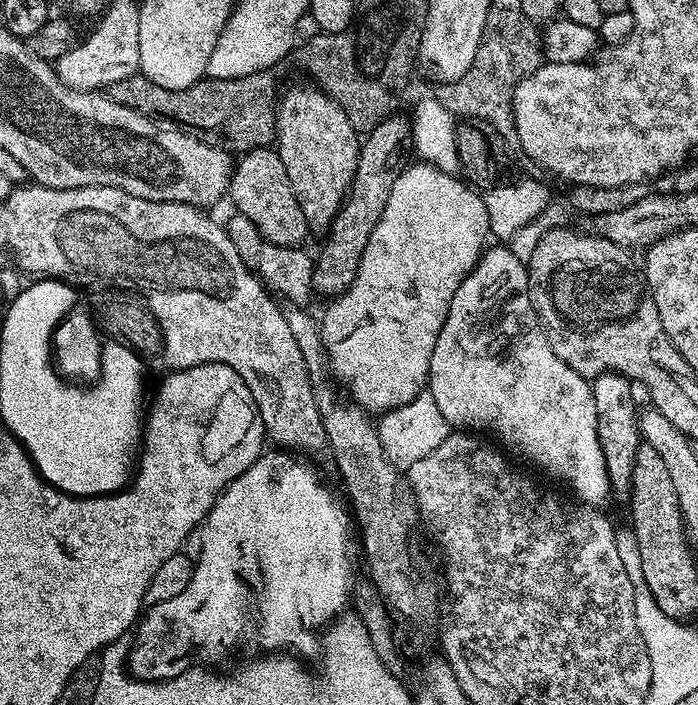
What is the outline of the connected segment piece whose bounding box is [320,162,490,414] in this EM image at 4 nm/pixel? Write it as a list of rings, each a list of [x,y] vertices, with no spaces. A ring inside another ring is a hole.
[[[409,163],[398,182],[394,182],[390,202],[386,202],[386,210],[382,210],[382,218],[374,226],[370,242],[366,242],[354,282],[329,303],[332,305],[325,310],[320,324],[320,336],[328,351],[328,367],[333,377],[347,395],[348,392],[352,395],[351,403],[369,414],[394,410],[425,391],[434,342],[442,334],[454,290],[462,286],[490,240],[483,195],[451,172],[438,170],[432,164],[415,163]]]

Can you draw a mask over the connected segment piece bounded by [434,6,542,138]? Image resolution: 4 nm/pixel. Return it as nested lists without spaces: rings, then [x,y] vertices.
[[[497,7],[486,14],[486,26],[478,54],[462,78],[451,82],[440,82],[435,86],[434,98],[450,110],[457,118],[486,120],[494,125],[501,137],[512,138],[516,134],[516,123],[512,113],[514,90],[523,76],[528,76],[542,63],[542,36],[537,25],[531,24],[520,13],[519,7]]]

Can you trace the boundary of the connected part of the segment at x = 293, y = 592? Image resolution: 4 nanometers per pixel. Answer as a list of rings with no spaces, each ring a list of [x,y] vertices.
[[[291,450],[265,451],[248,469],[242,474],[238,474],[238,478],[234,478],[234,482],[230,482],[224,488],[223,494],[214,502],[214,506],[208,511],[208,519],[202,525],[204,549],[200,552],[200,560],[198,556],[195,561],[190,586],[186,586],[186,590],[182,590],[182,594],[170,598],[170,602],[158,602],[148,609],[144,628],[140,628],[138,635],[136,652],[132,652],[132,663],[126,667],[135,680],[173,680],[197,666],[216,666],[219,660],[224,660],[231,654],[236,639],[243,634],[244,627],[248,624],[248,584],[240,577],[240,572],[236,569],[236,560],[240,564],[246,563],[247,560],[253,560],[254,563],[260,564],[260,584],[264,587],[264,597],[260,600],[260,640],[266,647],[272,648],[268,650],[284,650],[287,649],[284,648],[287,644],[293,644],[300,652],[310,651],[315,644],[316,647],[318,644],[318,636],[312,632],[318,631],[317,633],[319,633],[321,629],[331,625],[332,621],[347,609],[344,607],[347,606],[348,599],[352,596],[352,528],[354,532],[354,520],[345,501],[343,499],[340,501],[320,481],[319,474],[304,460],[307,459],[301,458]]]

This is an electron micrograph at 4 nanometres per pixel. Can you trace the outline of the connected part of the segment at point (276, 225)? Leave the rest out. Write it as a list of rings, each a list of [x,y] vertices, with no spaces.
[[[275,147],[255,148],[235,161],[228,196],[232,200],[231,207],[246,214],[246,218],[258,226],[265,244],[298,248],[310,235],[308,219],[290,186],[290,178],[286,178],[286,166],[282,166],[282,158]]]

